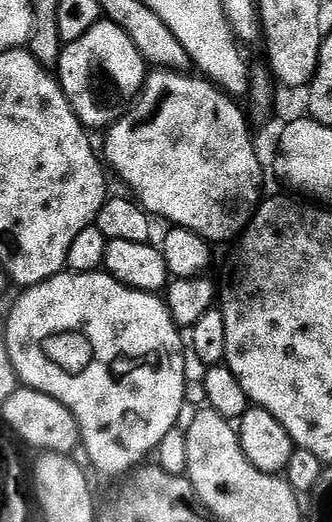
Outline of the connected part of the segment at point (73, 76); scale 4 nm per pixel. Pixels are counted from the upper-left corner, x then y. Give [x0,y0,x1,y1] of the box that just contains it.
[59,19,147,127]

